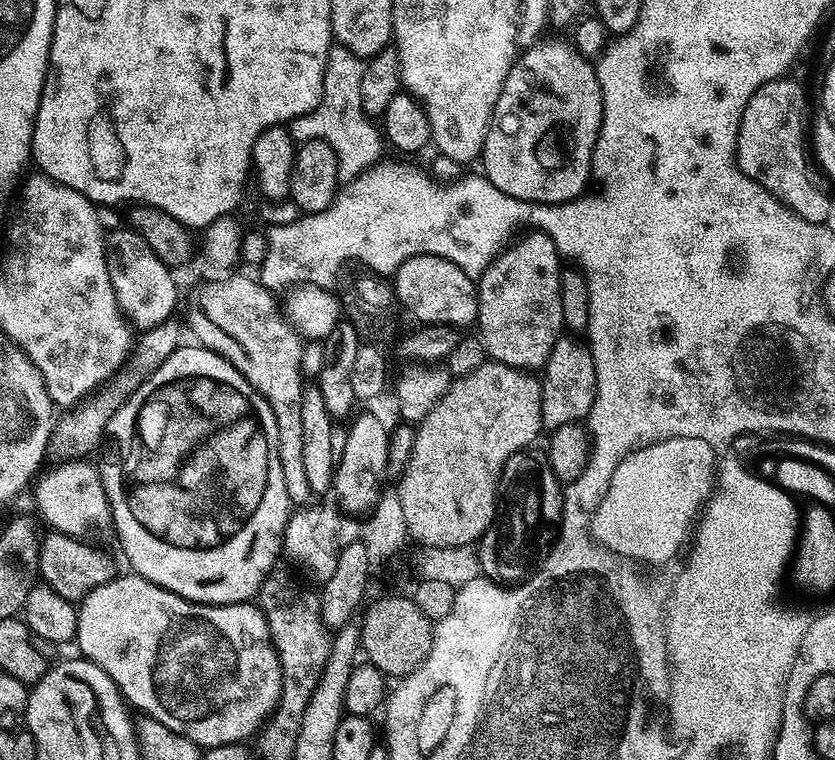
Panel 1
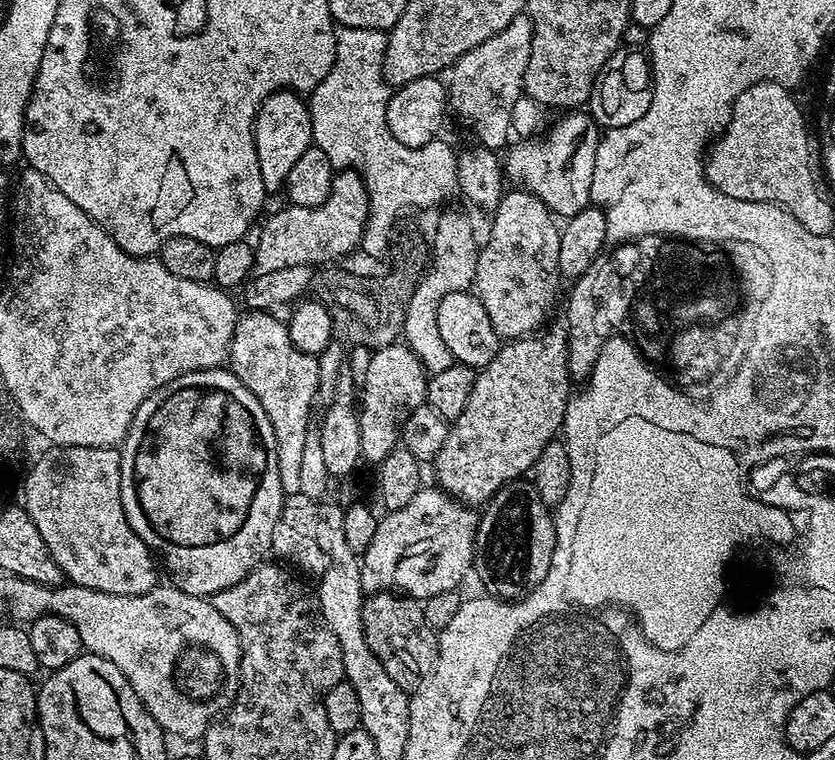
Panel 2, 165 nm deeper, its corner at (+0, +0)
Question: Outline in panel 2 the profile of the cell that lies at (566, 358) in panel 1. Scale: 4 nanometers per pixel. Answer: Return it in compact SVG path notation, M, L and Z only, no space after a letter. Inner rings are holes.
M654 235L641 236L631 242L620 242L609 247L590 262L590 270L586 274L575 277L572 293L568 296L568 372L573 381L587 381L594 370L594 362L598 362L598 354L602 354L602 346L614 336L612 324L623 325L628 320L628 311L632 308L632 299L636 291L648 278L644 275L652 257L657 256L662 240ZM612 248L612 249L611 249ZM628 260L636 260L634 268L628 268Z

